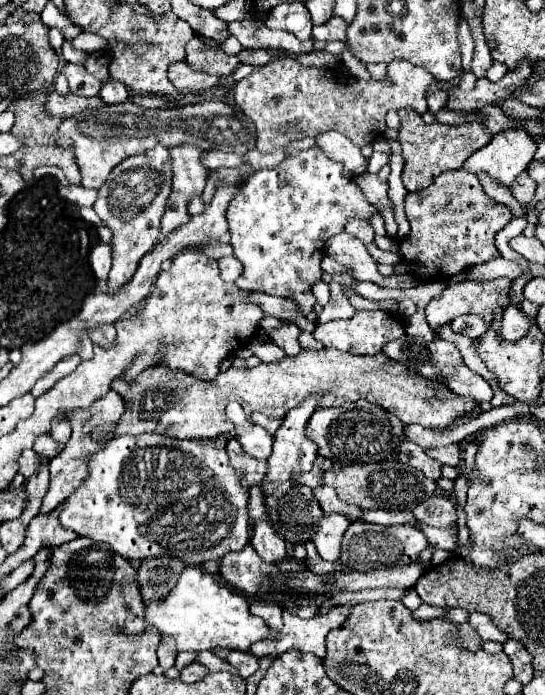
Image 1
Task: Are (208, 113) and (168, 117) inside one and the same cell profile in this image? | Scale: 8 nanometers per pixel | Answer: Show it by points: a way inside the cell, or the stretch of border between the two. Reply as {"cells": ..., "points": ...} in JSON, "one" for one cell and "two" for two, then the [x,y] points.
{"cells":"one","points":[[205,112]]}

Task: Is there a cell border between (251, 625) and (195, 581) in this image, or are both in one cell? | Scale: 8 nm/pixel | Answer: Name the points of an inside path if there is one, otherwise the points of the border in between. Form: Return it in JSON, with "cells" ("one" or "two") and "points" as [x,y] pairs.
{"cells":"one","points":[[201,590]]}

